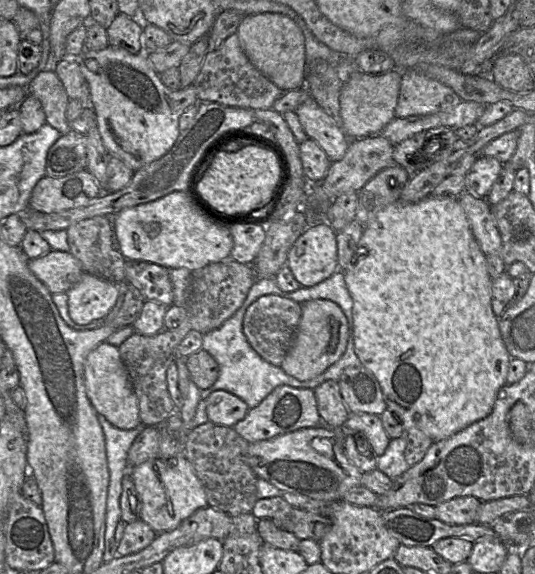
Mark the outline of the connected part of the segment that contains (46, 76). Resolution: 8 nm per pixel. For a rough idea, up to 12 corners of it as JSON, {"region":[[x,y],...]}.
{"region":[[53,70],[40,72],[27,94],[42,104],[46,124],[62,135],[69,97]]}

